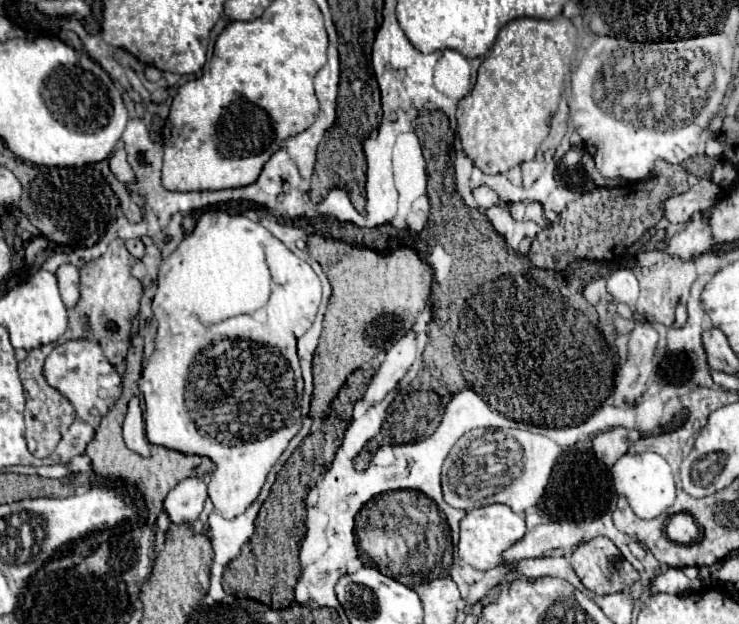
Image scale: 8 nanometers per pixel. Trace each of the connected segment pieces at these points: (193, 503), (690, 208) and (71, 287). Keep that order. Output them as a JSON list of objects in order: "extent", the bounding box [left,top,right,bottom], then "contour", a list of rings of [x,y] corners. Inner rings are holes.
[{"extent":[165,477,207,523],"contour":[[[187,477],[165,499],[165,511],[171,523],[193,523],[207,501],[207,483],[201,477]]]},{"extent":[663,179,719,223],"contour":[[[699,179],[687,193],[667,197],[663,201],[665,219],[671,223],[687,223],[693,213],[709,209],[717,203],[719,187],[711,179]]]},{"extent":[55,263,79,307],"contour":[[[63,263],[55,275],[57,275],[63,303],[67,307],[73,307],[79,299],[79,269],[71,263]]]}]

